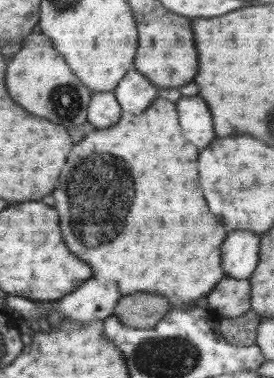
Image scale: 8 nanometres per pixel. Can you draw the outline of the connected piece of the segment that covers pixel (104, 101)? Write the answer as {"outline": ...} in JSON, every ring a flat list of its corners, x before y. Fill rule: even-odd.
{"outline":[[103,91,102,93,93,93,86,120,97,130,105,129,115,125,122,113,122,108,117,102,114,91]]}

